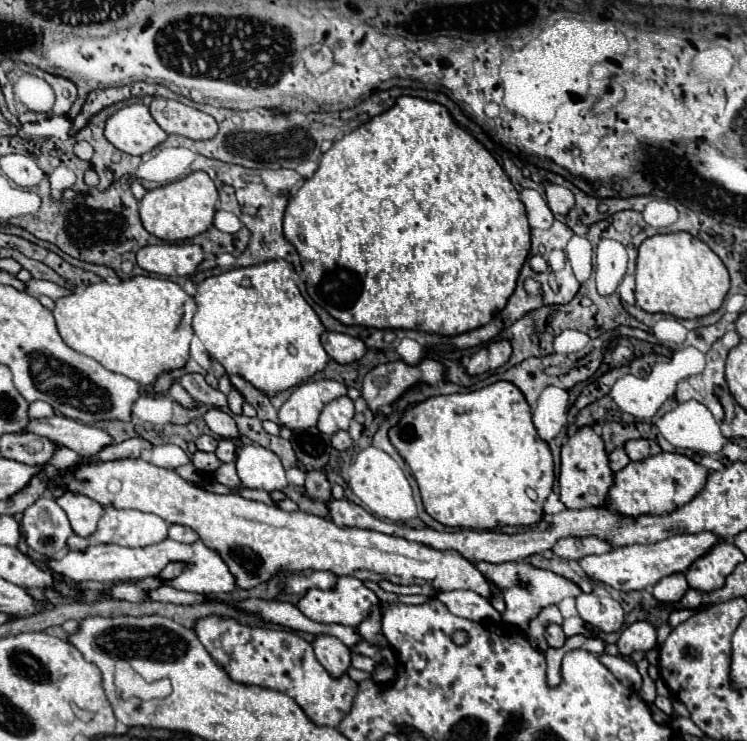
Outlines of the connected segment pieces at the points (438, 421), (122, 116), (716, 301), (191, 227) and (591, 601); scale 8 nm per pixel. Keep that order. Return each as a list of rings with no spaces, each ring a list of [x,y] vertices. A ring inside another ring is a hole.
[[[498,381],[472,393],[432,397],[410,407],[388,437],[410,465],[426,513],[438,523],[498,529],[540,521],[542,505],[554,485],[554,463],[548,443],[540,441],[530,407],[516,385]],[[526,489],[534,489],[538,501],[530,501]]]
[[[146,105],[122,107],[106,121],[106,139],[128,155],[144,155],[166,141],[166,133],[152,121]]]
[[[690,233],[648,237],[638,249],[636,305],[646,313],[666,313],[676,319],[704,317],[720,309],[730,289],[730,277],[720,257]]]
[[[196,171],[180,181],[146,191],[144,199],[140,201],[140,219],[144,229],[154,237],[162,241],[184,241],[204,233],[212,225],[216,207],[218,207],[216,185],[204,171]]]
[[[582,593],[576,597],[578,615],[602,633],[616,633],[624,623],[624,611],[612,597],[596,597],[594,593]]]

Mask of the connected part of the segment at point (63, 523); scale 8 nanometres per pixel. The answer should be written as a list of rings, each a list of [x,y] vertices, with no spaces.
[[[48,495],[36,499],[24,511],[22,531],[28,547],[46,557],[64,551],[68,537],[74,535],[66,513]]]

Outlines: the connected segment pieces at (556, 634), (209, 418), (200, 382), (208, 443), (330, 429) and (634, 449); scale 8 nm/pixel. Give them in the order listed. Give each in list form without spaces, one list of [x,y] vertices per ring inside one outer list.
[[[548,625],[548,629],[546,629],[546,641],[548,641],[550,647],[560,649],[560,645],[564,645],[564,641],[566,641],[566,635],[562,633],[562,627],[560,625]]]
[[[210,409],[206,415],[204,415],[204,421],[206,425],[212,429],[214,435],[218,437],[224,437],[224,439],[230,439],[234,445],[236,445],[236,457],[240,453],[240,449],[244,447],[244,443],[240,441],[240,431],[232,419],[232,415],[220,411],[220,409]]]
[[[192,373],[192,375],[184,375],[180,379],[180,385],[200,403],[204,405],[210,405],[210,407],[226,407],[228,405],[228,399],[224,393],[220,393],[218,389],[212,389],[206,381],[204,381],[204,375],[198,375],[198,373]]]
[[[200,435],[194,443],[198,451],[216,451],[216,445],[218,445],[216,437],[210,437],[210,435]]]
[[[340,397],[324,407],[316,427],[326,435],[334,435],[336,431],[346,431],[352,417],[354,417],[354,403],[348,397]]]
[[[634,439],[634,441],[628,441],[624,451],[628,453],[628,457],[632,461],[644,461],[648,457],[654,457],[658,453],[662,453],[660,445],[656,441],[650,441],[650,439]]]

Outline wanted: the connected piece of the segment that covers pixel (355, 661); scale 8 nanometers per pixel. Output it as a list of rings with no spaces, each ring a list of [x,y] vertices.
[[[352,653],[351,666],[359,670],[372,673],[378,666],[378,662],[367,656]]]

